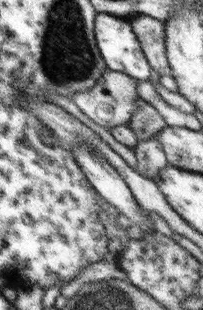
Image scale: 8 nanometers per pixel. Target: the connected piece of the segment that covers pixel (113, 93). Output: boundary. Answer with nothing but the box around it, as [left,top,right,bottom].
[71,68,139,131]

